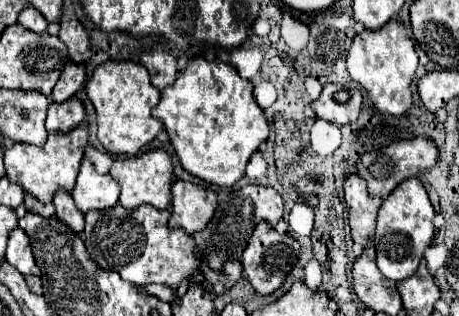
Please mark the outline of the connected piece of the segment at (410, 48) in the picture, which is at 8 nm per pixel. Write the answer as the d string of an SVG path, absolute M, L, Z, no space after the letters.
M391 19L377 31L363 29L353 37L347 69L353 81L363 85L373 101L373 105L385 115L403 115L411 107L411 79L415 75L419 57L415 51L415 43L407 35L407 29L397 19Z

